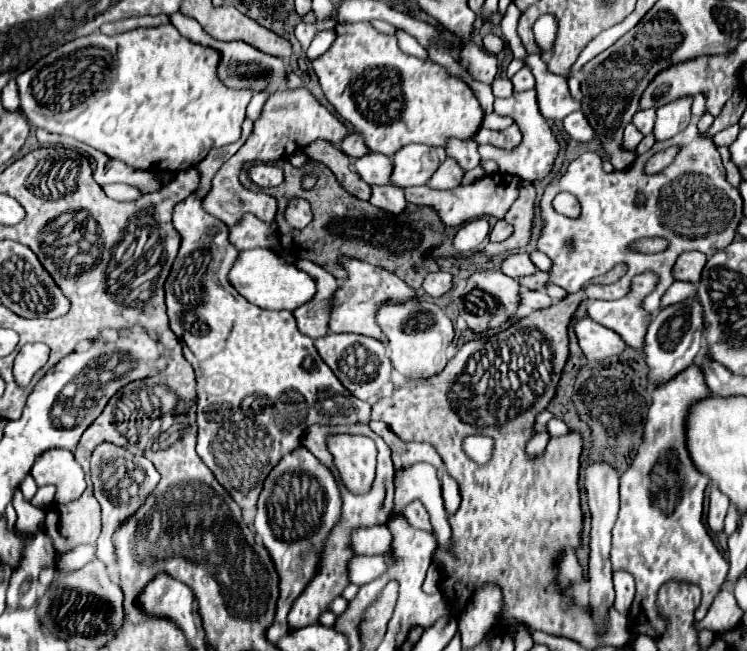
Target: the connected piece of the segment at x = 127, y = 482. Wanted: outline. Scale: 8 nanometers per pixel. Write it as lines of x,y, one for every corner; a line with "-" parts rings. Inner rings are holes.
102,442
94,448
92,458
90,458
90,474
92,474
92,482
94,482
94,496
102,506
102,532
100,532
100,540
98,540
98,554
100,554
100,560
106,566
110,566
110,564
114,564
114,554
112,554
114,552
112,550
114,528
118,526
118,522
122,522
126,516
130,516
138,510
138,506
152,492
152,488
156,486
160,476
148,458
126,452
120,446
114,446
110,442

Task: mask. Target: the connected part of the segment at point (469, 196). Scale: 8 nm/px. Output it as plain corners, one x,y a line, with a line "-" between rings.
496,172
496,174
482,176
474,184
456,186
452,190
432,190
428,186
414,186
414,188
406,188
404,192
406,192
406,200
412,204
434,206
446,226
460,226
460,224
466,224
468,220
482,218
482,216
504,218
504,214
508,212
508,208
512,206
512,202
518,196
518,190
516,190
518,182
520,182
518,176

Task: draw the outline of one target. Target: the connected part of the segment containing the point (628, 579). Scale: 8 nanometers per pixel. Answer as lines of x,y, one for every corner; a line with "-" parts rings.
614,572
614,590
616,590
614,600
616,612
628,614
628,608
634,600
634,578
628,572

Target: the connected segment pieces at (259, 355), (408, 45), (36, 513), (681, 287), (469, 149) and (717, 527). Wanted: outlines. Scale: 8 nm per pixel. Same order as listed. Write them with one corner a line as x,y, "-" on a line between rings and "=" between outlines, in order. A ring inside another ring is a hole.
246,118
244,120
244,126
242,126
242,136
238,142
230,144
230,146
222,146
222,148
216,148
214,152
210,152
196,168
200,172
200,184
198,184
198,190
194,194
190,194
186,200
178,202
174,206
174,212
172,212
172,224
174,228
178,230
180,238
182,238
182,244
180,244
180,250
178,250
178,256
172,264
172,270
170,270
170,276
166,278
164,282
164,292
166,292
166,308
168,308
168,318
170,318
170,330
180,336
182,340
182,352
186,356
186,360
192,364
194,372
196,372
196,404
198,404
198,410
196,410
196,416
198,416
198,444
196,444
196,452
198,456
204,460
204,464
212,470
214,478
228,490
228,494
234,498
234,502
242,508
244,512
244,520
250,520
254,510
256,510
256,500
258,500
258,494
262,490
262,484
268,476
268,472
278,464
278,460
286,454
286,452
292,452
300,446
300,436
304,434
304,430
308,426
312,426
314,422
320,422
320,424
352,424
356,420
364,420
368,422
370,420
370,404
368,402
362,402
354,396
350,396
350,392
346,392
346,388
342,388
342,384
338,384
338,380
334,380
334,372
330,372
330,368
326,368
326,364
322,364
322,360
318,360
318,352
314,352
314,340
308,338
306,334
300,334
298,326
296,326
296,320
292,316
292,312
286,312
286,310
264,310
264,308
258,308
254,304
250,304
246,298
242,298
228,282
226,274
228,270
232,268
236,256
238,256
238,250
228,242
228,228
224,222
220,222
218,218
214,216
208,216
204,210
202,210
202,198
206,196
206,192
210,190
210,182
212,182
212,176
218,172
218,168
238,152
238,148
248,140
250,132
252,132
252,120
=
398,30
396,32
396,38
398,38
398,42
400,42
400,48
406,52
406,54
412,54
412,56
416,56
416,58
428,58
428,54
426,54
426,50
418,44
418,40
414,40
410,34
406,34
404,30
=
18,488
18,492
14,492
14,510
18,514
18,520
16,520
16,528
22,530
22,532
28,532
28,534
38,534
38,532
44,532
44,520
46,520
46,510
40,510
40,508
34,508
30,502
24,502
24,496
=
674,282
674,284
666,290
666,294
662,296
660,310
662,310
662,308
668,308
670,304
688,300
688,298
698,298
698,296
696,296
696,288
694,288
694,284
690,284
690,282
=
448,140
446,152
460,164
462,170
472,170
480,164
478,146
474,144
474,140
=
712,490
710,508
708,508
708,526
712,532
724,530
724,516
728,510
728,498
720,490

